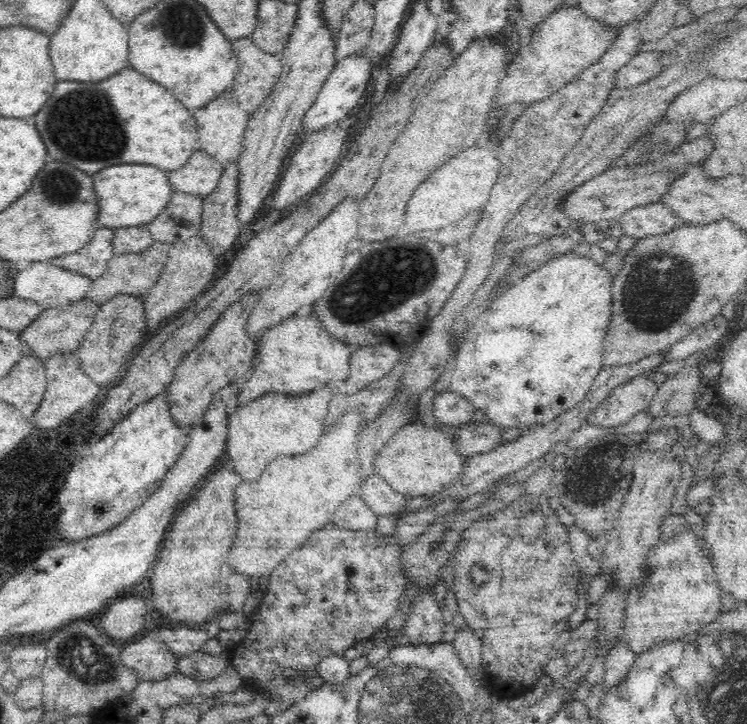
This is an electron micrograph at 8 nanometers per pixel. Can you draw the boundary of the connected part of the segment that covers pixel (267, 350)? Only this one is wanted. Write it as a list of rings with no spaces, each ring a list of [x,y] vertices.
[[[306,310],[296,312],[294,316],[268,328],[266,334],[256,340],[254,366],[236,396],[238,406],[252,402],[266,392],[304,396],[324,388],[326,384],[334,386],[334,392],[339,393],[344,380],[350,376],[350,354],[353,347],[330,336],[319,320],[314,316],[302,316],[304,312]]]

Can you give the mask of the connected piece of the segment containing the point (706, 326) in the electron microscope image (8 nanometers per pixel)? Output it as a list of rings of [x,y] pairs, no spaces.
[[[716,315],[714,320],[704,322],[696,327],[696,330],[692,329],[688,336],[684,336],[682,340],[662,351],[664,359],[668,361],[689,360],[698,354],[710,352],[717,342],[728,334],[728,321],[723,315]]]

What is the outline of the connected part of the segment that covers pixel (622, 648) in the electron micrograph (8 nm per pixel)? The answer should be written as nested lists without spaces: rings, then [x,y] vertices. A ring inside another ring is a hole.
[[[618,642],[612,650],[606,654],[605,658],[605,677],[603,680],[603,690],[608,692],[616,688],[621,680],[626,678],[628,670],[636,660],[634,654],[626,642]]]

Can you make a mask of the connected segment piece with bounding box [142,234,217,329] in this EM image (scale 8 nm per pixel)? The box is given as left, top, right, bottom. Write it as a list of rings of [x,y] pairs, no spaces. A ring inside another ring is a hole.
[[[201,234],[192,236],[190,240],[186,242],[172,242],[169,244],[168,260],[164,266],[164,270],[158,279],[158,282],[151,288],[151,292],[146,294],[146,297],[142,299],[145,308],[145,326],[147,328],[158,327],[165,319],[174,315],[174,312],[181,312],[185,307],[190,305],[195,299],[203,294],[211,285],[212,276],[216,272],[217,259],[212,254],[212,249],[209,244],[201,237]]]

